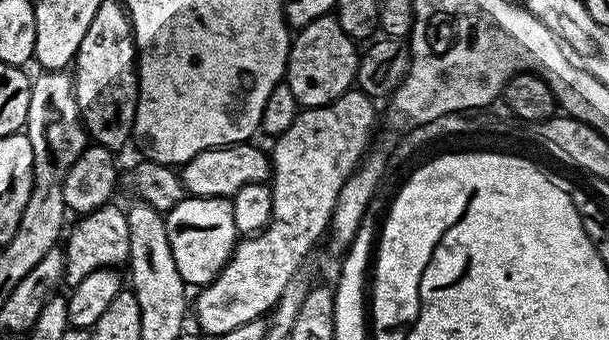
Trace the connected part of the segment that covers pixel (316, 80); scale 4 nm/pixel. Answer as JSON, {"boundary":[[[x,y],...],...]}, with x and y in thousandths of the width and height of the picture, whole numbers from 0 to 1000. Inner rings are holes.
{"boundary":[[[534,47],[484,91],[473,138],[470,238],[494,315],[534,312],[580,262],[589,185],[586,126],[562,94],[550,47]]]}

